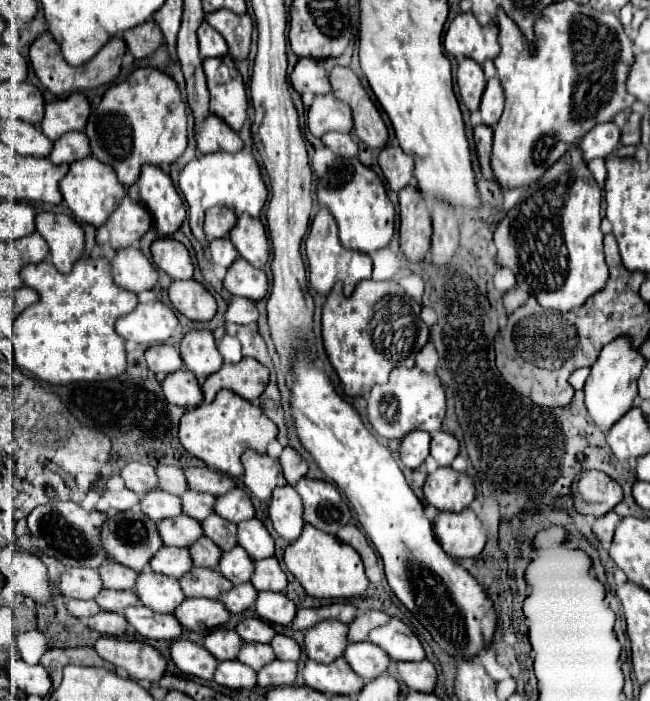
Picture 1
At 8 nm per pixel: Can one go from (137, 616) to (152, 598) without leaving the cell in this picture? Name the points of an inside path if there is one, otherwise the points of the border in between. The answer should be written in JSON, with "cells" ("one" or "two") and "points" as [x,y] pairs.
{"cells":"two","points":[[140,603],[144,604],[146,607],[148,607],[148,609],[154,610],[154,613],[174,614]]}

